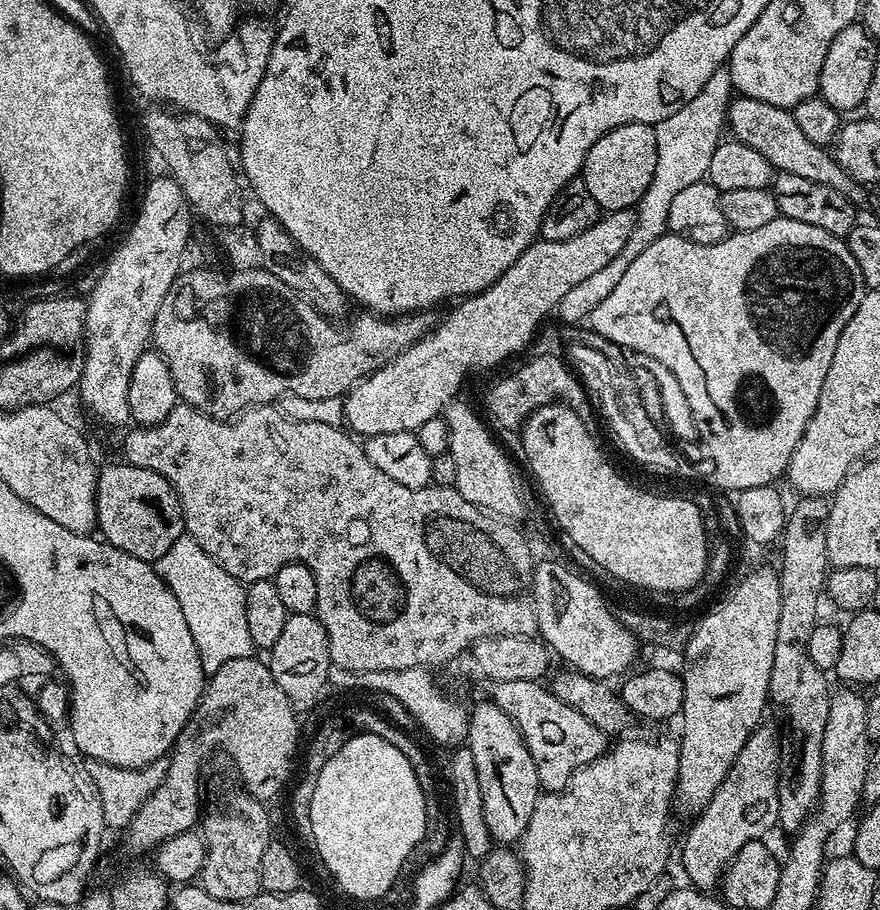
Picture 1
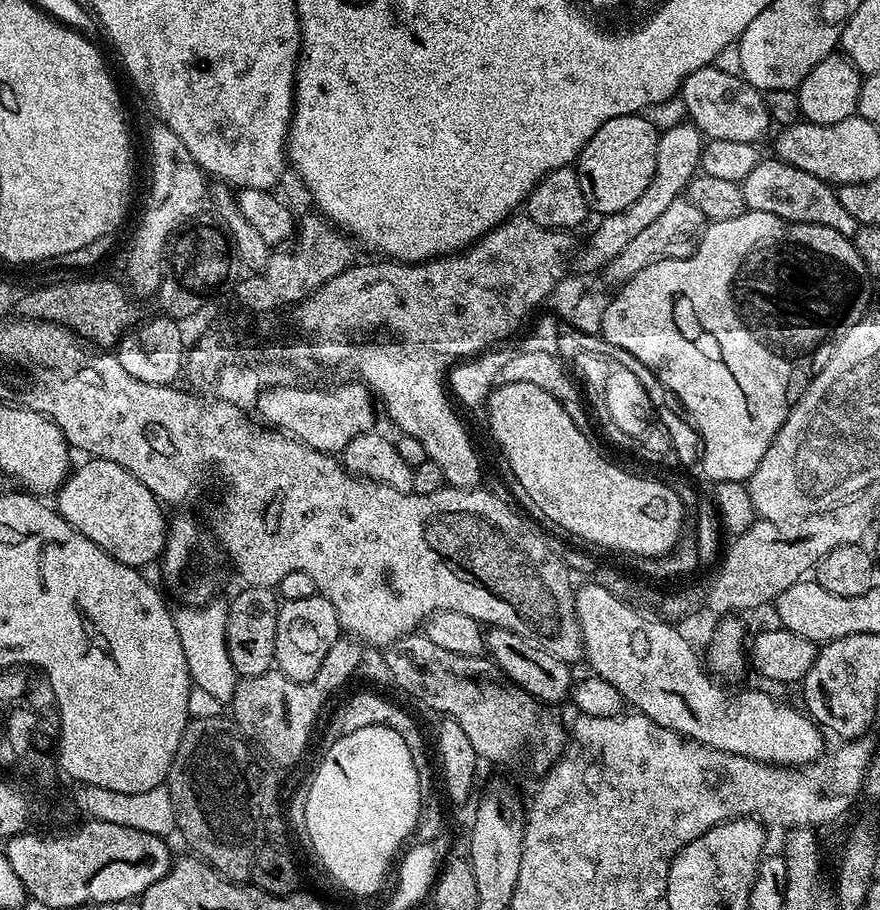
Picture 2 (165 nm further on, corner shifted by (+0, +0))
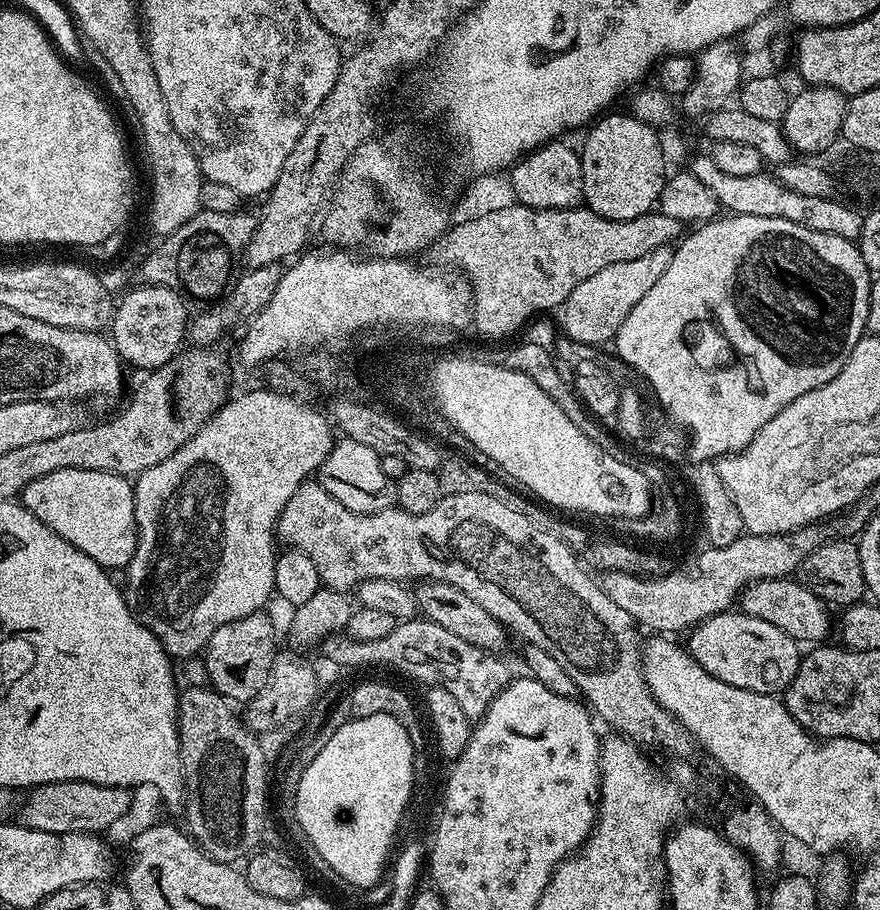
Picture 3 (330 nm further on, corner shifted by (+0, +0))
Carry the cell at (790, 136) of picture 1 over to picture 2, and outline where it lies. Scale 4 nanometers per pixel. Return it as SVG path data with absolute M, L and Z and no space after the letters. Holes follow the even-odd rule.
M714 66L694 70L694 74L684 79L678 96L684 101L687 119L710 140L723 138L729 142L750 142L759 145L768 128L773 127L764 101L765 93L755 88L743 76L725 74Z

